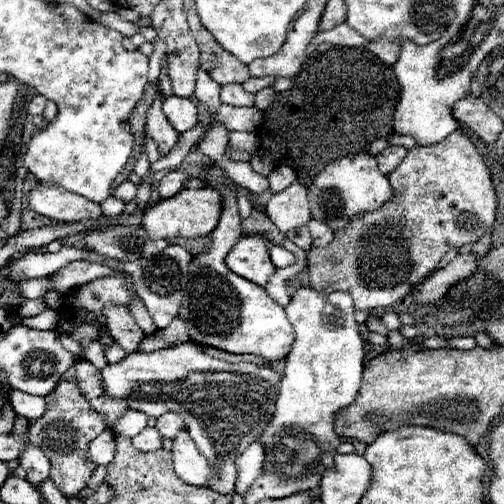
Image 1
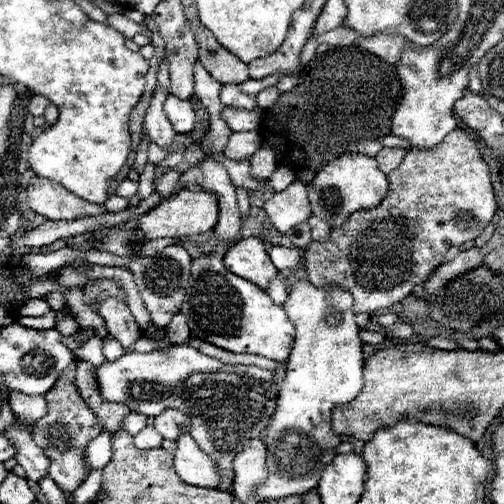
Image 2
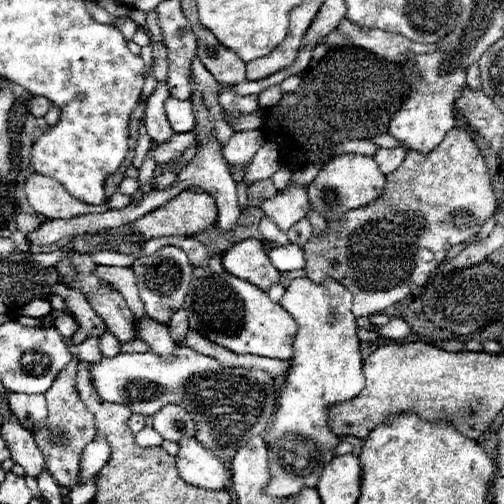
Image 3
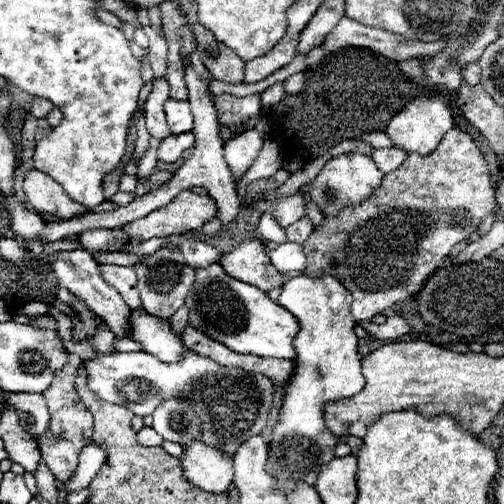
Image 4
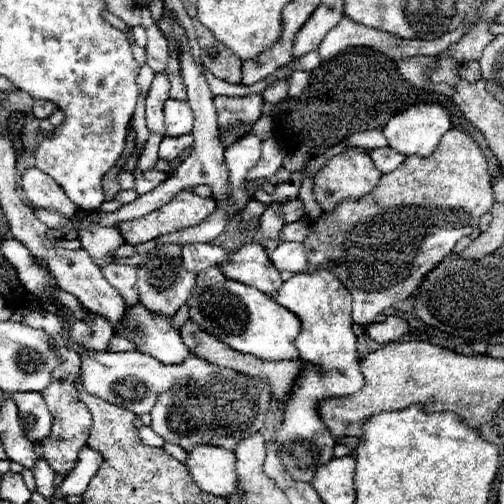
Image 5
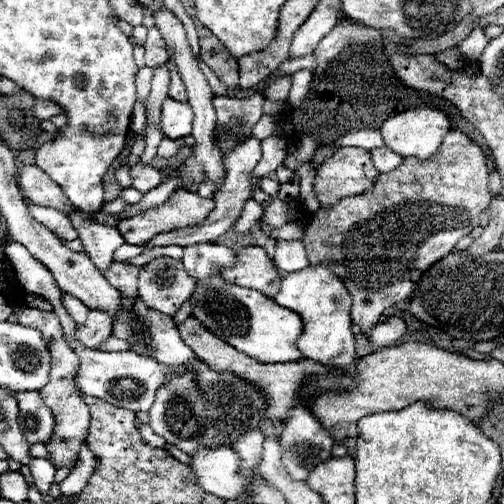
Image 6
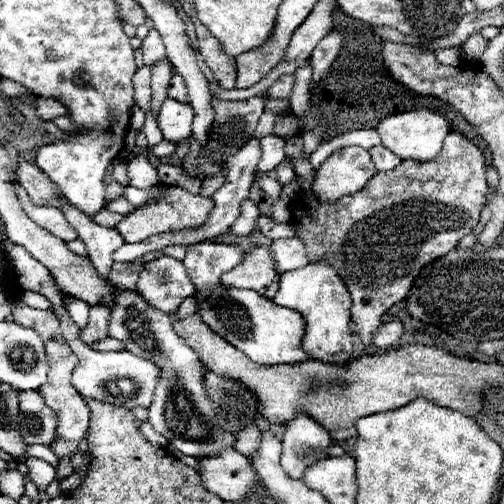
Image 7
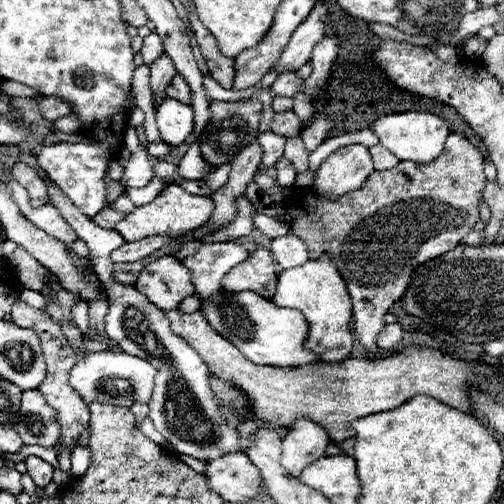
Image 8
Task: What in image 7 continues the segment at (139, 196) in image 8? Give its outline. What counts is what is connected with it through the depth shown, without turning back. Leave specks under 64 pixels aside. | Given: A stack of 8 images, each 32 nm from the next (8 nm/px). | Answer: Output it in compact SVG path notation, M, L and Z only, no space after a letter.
M126 186L126 190L124 190L122 196L124 196L130 204L134 204L134 206L142 206L142 204L146 204L148 194L150 194L152 190L156 190L156 188L150 188L150 190L136 190L134 186Z

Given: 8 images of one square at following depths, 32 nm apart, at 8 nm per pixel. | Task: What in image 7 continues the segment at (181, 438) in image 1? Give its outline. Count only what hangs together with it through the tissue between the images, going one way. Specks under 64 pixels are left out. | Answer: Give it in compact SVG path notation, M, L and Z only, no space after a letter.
M236 450L206 456L204 460L198 460L198 466L204 488L222 500L242 500L246 494L256 492L256 486L260 484L254 466Z

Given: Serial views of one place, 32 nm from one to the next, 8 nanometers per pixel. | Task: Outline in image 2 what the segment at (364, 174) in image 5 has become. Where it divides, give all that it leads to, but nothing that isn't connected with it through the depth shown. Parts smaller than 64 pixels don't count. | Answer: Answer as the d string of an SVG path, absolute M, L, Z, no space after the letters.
M344 154L332 162L328 162L308 184L308 198L312 206L312 214L326 220L330 228L338 228L346 222L346 218L356 210L376 208L388 194L386 174L380 172L374 158L366 154Z

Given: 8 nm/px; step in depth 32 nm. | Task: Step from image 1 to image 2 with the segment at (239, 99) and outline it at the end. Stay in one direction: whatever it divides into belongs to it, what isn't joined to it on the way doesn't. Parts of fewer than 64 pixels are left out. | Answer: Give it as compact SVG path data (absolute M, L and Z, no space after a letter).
M236 84L222 86L220 100L222 100L224 106L232 106L232 108L246 108L246 110L256 108L256 96L244 94Z

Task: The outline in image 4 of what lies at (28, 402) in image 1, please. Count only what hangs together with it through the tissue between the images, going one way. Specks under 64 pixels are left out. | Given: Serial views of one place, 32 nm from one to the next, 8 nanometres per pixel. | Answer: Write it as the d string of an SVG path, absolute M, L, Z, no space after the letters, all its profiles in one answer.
M10 394L8 402L16 408L20 426L30 432L30 436L36 438L48 430L50 414L42 394Z

